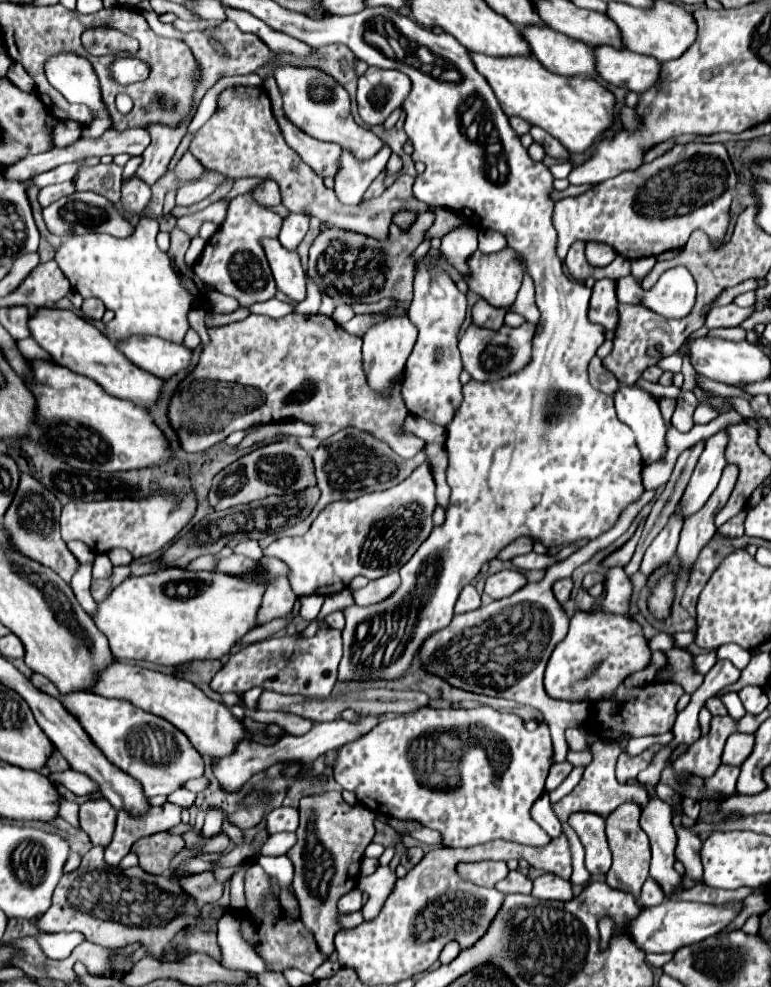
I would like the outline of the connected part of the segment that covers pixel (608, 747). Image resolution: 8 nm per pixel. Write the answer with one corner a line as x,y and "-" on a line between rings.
595,739
591,743
591,755
593,755
593,761
587,765
585,773
583,773
583,779
579,781
579,785
567,795
563,797
561,801
553,803
553,811
555,815
559,817
561,823
567,821
567,817
571,813
577,813
577,811
589,811
589,813
601,813
603,817
607,817
615,807
619,807
619,803
639,803
641,807
647,805
647,791
641,789
641,787
633,787
633,785
621,785
617,779
615,779
615,763
617,763
617,757
621,753
621,747
615,743
615,741
607,741
607,739

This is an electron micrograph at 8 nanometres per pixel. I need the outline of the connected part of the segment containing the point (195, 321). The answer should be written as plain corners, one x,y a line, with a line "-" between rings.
201,307
195,309
196,310
190,311
188,321
190,328
194,329
199,334
201,342
205,345
207,341
209,341
209,335
204,323
206,311

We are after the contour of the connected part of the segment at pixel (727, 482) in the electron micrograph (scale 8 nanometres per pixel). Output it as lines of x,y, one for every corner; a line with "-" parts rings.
727,465
723,469
723,477
721,477
717,489
711,493
707,503
697,513
693,513
685,519
679,547
677,547
681,567
691,567
695,557
699,555
699,551
715,535
715,531
717,531
717,527
713,525
715,515
725,507
731,491
735,487
735,481
737,481
737,465

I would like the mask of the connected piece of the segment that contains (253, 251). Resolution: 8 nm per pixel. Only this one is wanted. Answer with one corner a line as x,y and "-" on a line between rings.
251,193
239,195
229,203
225,223
213,233
207,241
201,257
195,261
193,271
195,275
209,285
211,289
231,295
239,301
241,307
249,307
253,303
263,303
275,297
275,279
271,275
267,257
263,255
263,247
259,247
261,237
277,237
283,217
267,211
263,205
255,203

